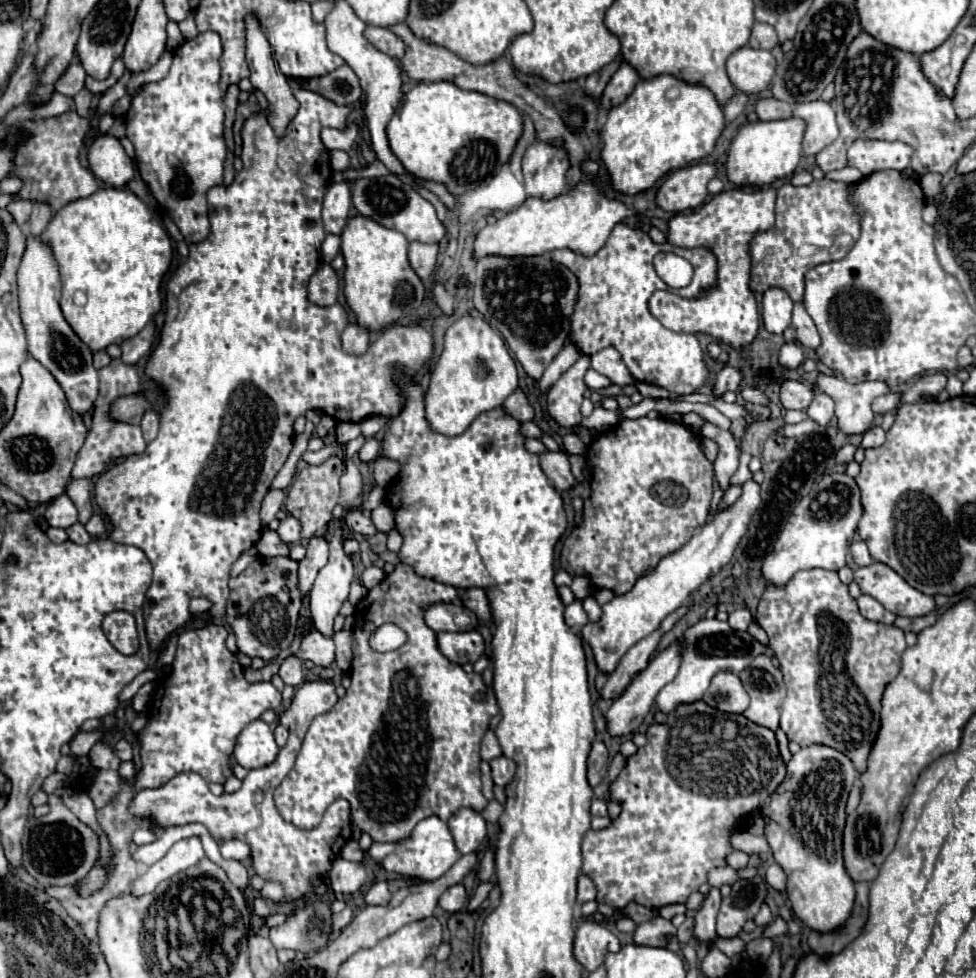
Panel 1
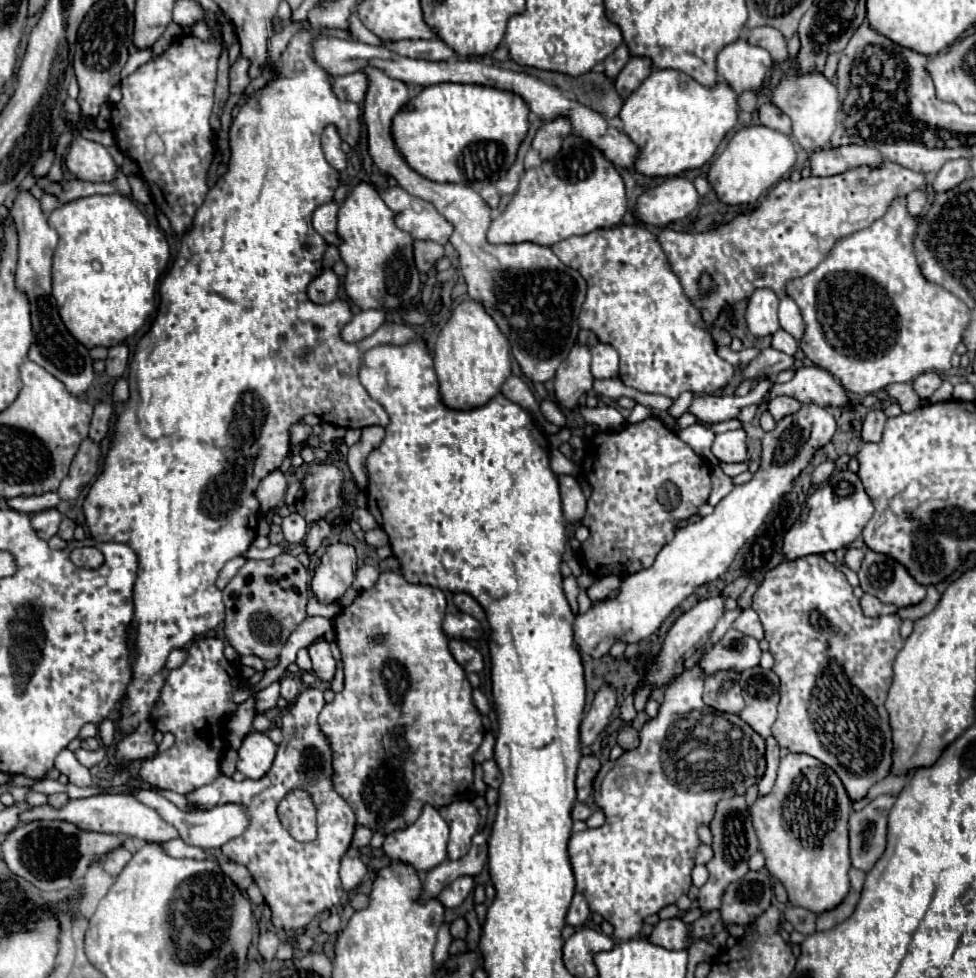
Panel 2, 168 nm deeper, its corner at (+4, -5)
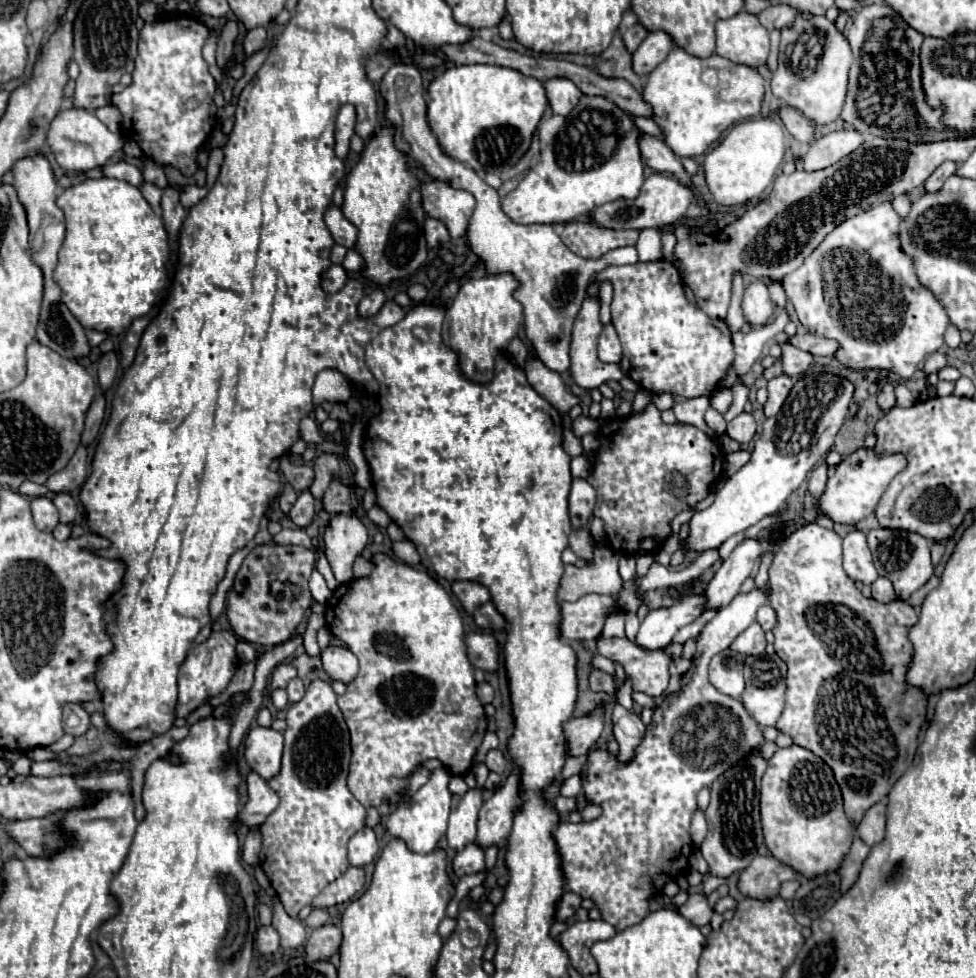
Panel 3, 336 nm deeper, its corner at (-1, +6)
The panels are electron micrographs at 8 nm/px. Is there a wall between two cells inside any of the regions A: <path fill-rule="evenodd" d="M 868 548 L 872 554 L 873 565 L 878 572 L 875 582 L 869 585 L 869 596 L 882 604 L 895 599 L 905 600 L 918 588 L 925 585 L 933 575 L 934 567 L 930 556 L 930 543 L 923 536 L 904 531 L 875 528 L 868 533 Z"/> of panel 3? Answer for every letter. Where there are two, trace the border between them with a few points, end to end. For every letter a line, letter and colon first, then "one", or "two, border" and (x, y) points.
A: two, border (878, 577), (885, 577), (891, 583), (897, 598)

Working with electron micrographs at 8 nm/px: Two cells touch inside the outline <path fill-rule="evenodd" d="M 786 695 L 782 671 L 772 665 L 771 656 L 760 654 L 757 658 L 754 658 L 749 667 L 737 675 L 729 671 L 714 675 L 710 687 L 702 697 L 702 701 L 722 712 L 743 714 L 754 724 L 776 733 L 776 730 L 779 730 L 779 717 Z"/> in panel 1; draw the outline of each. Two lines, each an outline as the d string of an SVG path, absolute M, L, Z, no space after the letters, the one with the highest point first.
M760 654L737 676L749 696L744 717L776 733L781 707L787 695L782 671L772 665L771 656Z
M727 671L712 677L702 701L722 712L743 714L748 708L749 696L739 676Z

